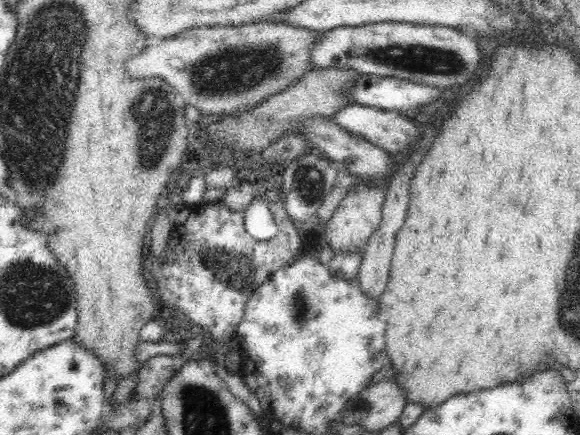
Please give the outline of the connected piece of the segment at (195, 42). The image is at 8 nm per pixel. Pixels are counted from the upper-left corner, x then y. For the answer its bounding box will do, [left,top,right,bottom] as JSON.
[126,20,321,117]

